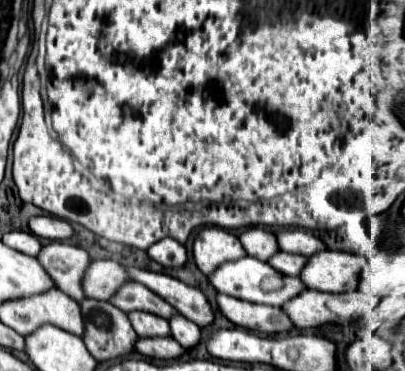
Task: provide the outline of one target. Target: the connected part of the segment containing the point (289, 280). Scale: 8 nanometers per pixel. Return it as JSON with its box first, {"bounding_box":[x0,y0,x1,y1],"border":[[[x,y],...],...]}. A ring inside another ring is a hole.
{"bounding_box":[209,255,307,307],"border":[[[249,255],[243,259],[237,259],[237,261],[223,263],[213,275],[209,275],[209,281],[219,293],[225,293],[225,295],[231,295],[231,297],[237,297],[243,301],[251,301],[251,303],[273,305],[273,307],[281,307],[283,303],[287,303],[289,299],[297,297],[301,291],[307,289],[299,277],[281,275],[273,267],[269,267],[269,263],[263,263]]]}

